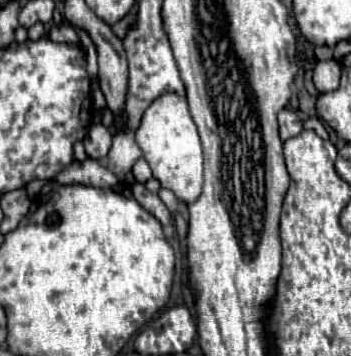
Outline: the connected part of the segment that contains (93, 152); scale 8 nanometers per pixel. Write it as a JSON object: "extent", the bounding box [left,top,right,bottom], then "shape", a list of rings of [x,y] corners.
{"extent":[84,124,112,162],"shape":[[[94,124],[86,136],[88,138],[84,138],[84,150],[88,158],[104,162],[112,144],[112,134],[108,132],[108,128],[104,128],[102,124]]]}

